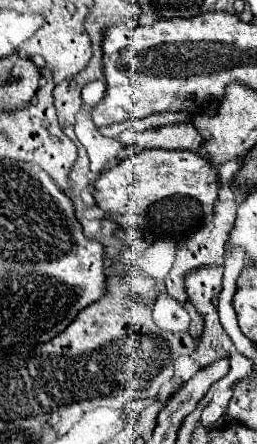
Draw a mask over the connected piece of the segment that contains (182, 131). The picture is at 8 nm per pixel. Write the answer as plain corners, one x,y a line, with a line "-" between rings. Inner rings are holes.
192,122
168,124
160,128
150,128
142,134
128,130
118,136
118,140
134,146
132,152
142,152
146,148
164,148
164,150
200,150
204,138

